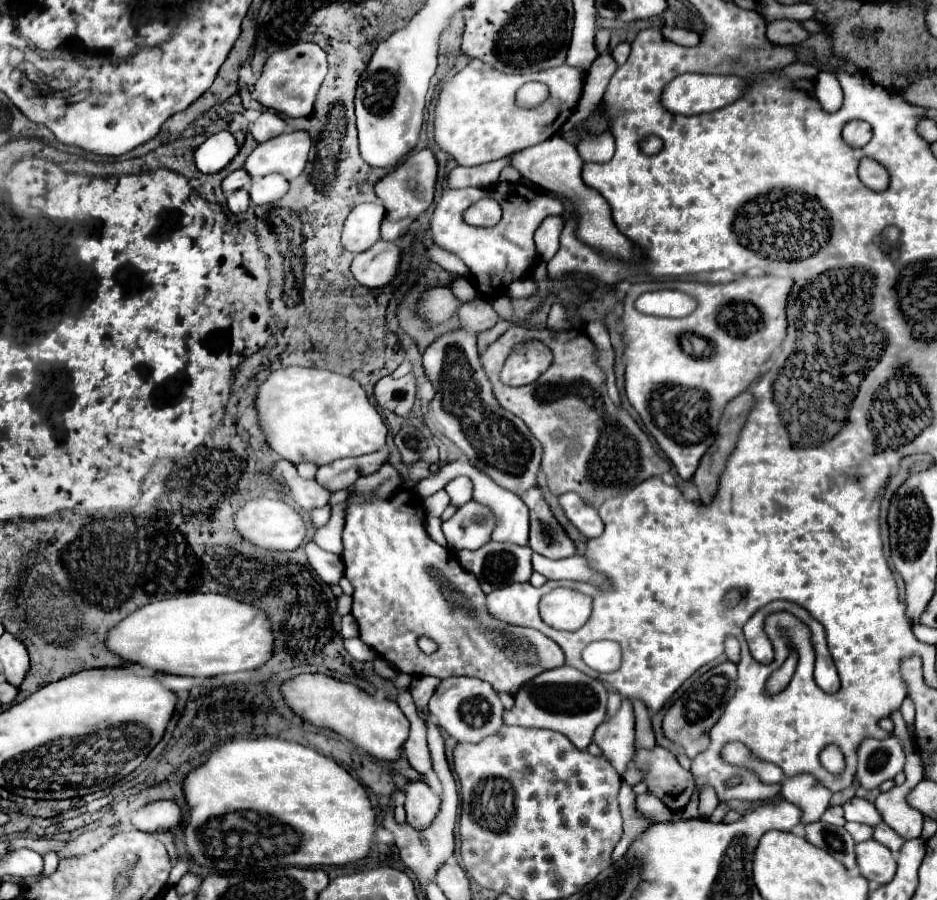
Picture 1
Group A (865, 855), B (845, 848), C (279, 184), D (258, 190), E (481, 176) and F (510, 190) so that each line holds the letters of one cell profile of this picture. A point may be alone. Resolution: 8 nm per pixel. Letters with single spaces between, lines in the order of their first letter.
A
B
C D
E
F

